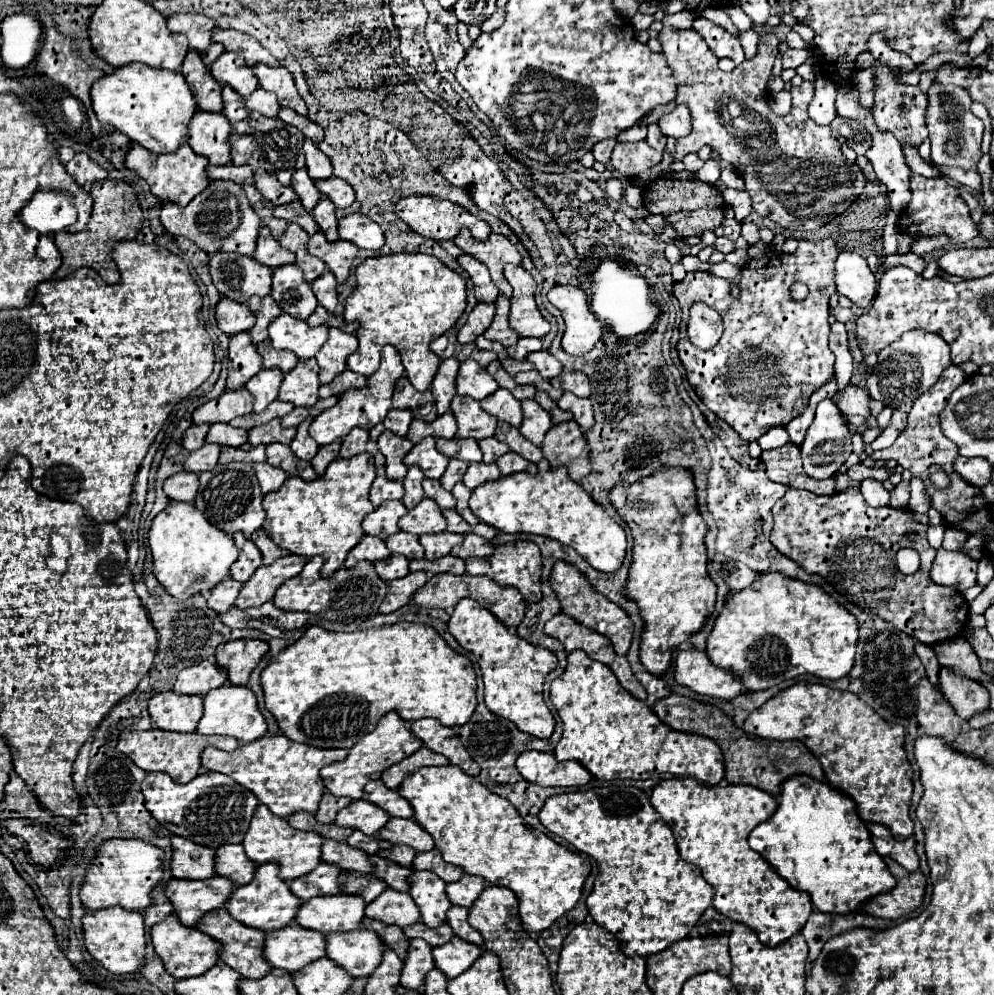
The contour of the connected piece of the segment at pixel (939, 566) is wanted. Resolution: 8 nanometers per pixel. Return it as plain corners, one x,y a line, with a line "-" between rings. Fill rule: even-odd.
938,549
930,577
938,585
948,585
958,591
964,591
976,583
976,569
978,569
976,559
958,551

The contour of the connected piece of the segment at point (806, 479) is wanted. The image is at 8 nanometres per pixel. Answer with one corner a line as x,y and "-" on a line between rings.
786,443
784,447
762,451
760,459
766,465
766,475
776,483
782,483
786,487
806,489
814,495
830,497
836,493
836,477
816,481
804,473
802,461
800,461
800,449
794,443

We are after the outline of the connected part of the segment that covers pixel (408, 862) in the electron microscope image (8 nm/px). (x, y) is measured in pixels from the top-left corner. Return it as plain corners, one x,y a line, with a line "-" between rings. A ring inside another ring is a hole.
392,845
392,847
386,851
386,857
388,857
388,859
392,859
394,863
404,865
404,867
412,867
414,855
416,855
416,851
410,849
410,847
406,847
406,845

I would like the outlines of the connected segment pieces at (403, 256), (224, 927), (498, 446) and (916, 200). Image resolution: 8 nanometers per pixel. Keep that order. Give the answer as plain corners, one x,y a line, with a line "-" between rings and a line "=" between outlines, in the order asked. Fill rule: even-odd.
398,253
398,255
386,255
386,257
374,257
366,259
356,267
356,287
344,301
344,319
346,321
358,321
360,327
356,331
358,337
358,349
348,357
348,369
360,375
372,375
378,369
380,363
380,351
384,345
394,345
402,357
406,375
410,383
418,391
426,391
438,371
440,359
430,351
430,341
446,333
458,317
466,309
466,281
448,269
440,259
432,255
422,253
=
222,907
222,909
216,909
216,911
210,911
208,915
204,915
196,927
198,927
202,933
206,933
206,935
210,935
212,939
216,939
216,941
222,943
220,959
222,959
226,965
230,965
232,969
236,969
242,977
262,979
262,977
272,969
270,963
266,963
266,957
264,957
266,933
264,933
264,931
254,931
254,929
250,929
250,927
244,927
244,923
238,923
224,907
=
488,437
480,441
480,449
484,453
484,463
494,463
500,455
508,453
510,449
506,447
506,443
500,443
496,437
=
910,175
910,189
912,189
912,199
900,217
900,229
908,235
940,235
946,233
950,235
954,245
962,245
966,241
972,241
978,237
978,227
970,217
968,205
958,197
954,187
948,183
944,177
928,179
922,175

